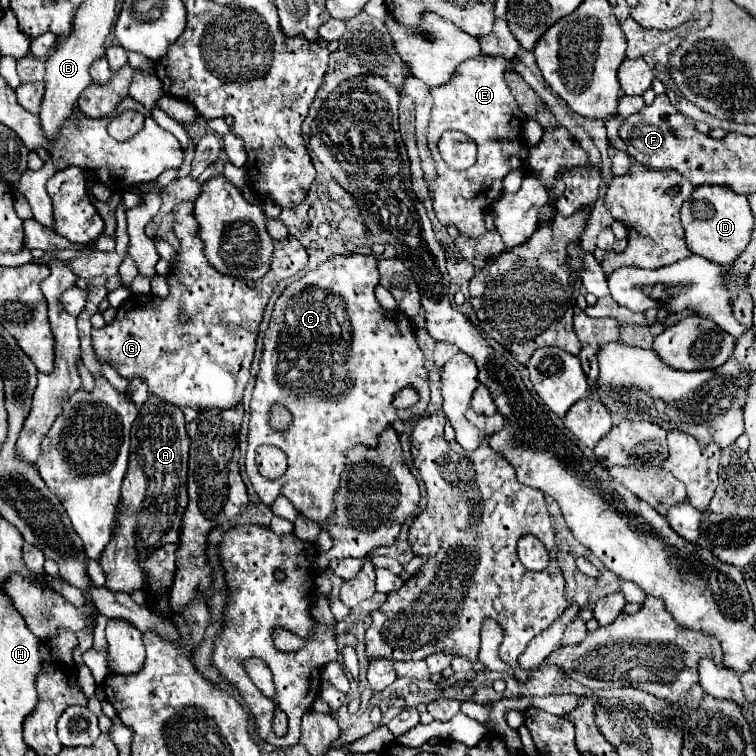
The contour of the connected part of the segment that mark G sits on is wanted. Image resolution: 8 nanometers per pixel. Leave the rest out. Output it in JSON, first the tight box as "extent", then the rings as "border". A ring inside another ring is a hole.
{"extent":[93,202,307,408],"border":[[[183,202],[175,208],[175,236],[181,242],[181,250],[167,278],[171,294],[167,298],[153,298],[151,294],[127,298],[109,326],[93,330],[93,350],[101,364],[109,364],[125,380],[143,378],[153,396],[177,408],[233,408],[241,402],[249,380],[265,304],[281,280],[303,270],[307,250],[293,236],[285,242],[275,242],[271,270],[255,286],[255,282],[233,280],[209,268],[197,238],[193,202]],[[179,312],[189,316],[187,324],[177,320]]]}

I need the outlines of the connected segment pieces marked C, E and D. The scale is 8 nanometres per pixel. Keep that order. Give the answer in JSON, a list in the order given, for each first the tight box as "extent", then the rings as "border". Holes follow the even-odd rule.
[{"extent":[245,254,429,528],"border":[[[345,254],[329,258],[319,268],[307,272],[283,290],[265,330],[261,370],[251,398],[249,446],[245,460],[247,476],[265,506],[271,506],[279,496],[285,496],[301,516],[317,522],[321,528],[325,528],[335,510],[335,492],[341,482],[341,472],[345,470],[345,450],[357,444],[369,448],[377,446],[377,438],[385,428],[389,428],[395,420],[409,422],[423,416],[429,404],[429,372],[415,338],[415,328],[401,310],[385,310],[379,306],[373,294],[377,284],[379,272],[375,256]],[[405,386],[413,386],[421,400],[409,410],[397,410],[391,406],[391,398]],[[277,404],[285,406],[293,416],[285,430],[275,430],[269,424],[271,410]],[[263,444],[277,446],[287,454],[289,468],[281,478],[269,480],[259,474],[255,456],[257,448]]]},{"extent":[427,58,529,238],"border":[[[473,58],[463,62],[455,74],[455,78],[441,86],[433,88],[433,110],[427,128],[427,142],[433,152],[433,160],[437,166],[437,186],[433,192],[433,210],[441,224],[455,224],[459,232],[467,234],[469,238],[479,238],[485,234],[483,210],[489,210],[491,204],[501,196],[501,180],[503,176],[517,168],[529,174],[529,166],[525,162],[527,152],[519,152],[521,144],[521,126],[523,126],[523,112],[517,106],[507,82],[505,82],[505,68],[509,60],[505,58]],[[447,130],[461,130],[463,134],[471,136],[477,144],[477,162],[467,170],[451,170],[439,150],[437,142]]]},{"extent":[681,184,753,266],"border":[[[703,184],[697,186],[691,198],[681,208],[681,222],[685,228],[687,248],[697,254],[713,260],[715,264],[727,266],[747,248],[753,232],[753,214],[747,202],[747,196],[735,194],[725,186]]]}]

